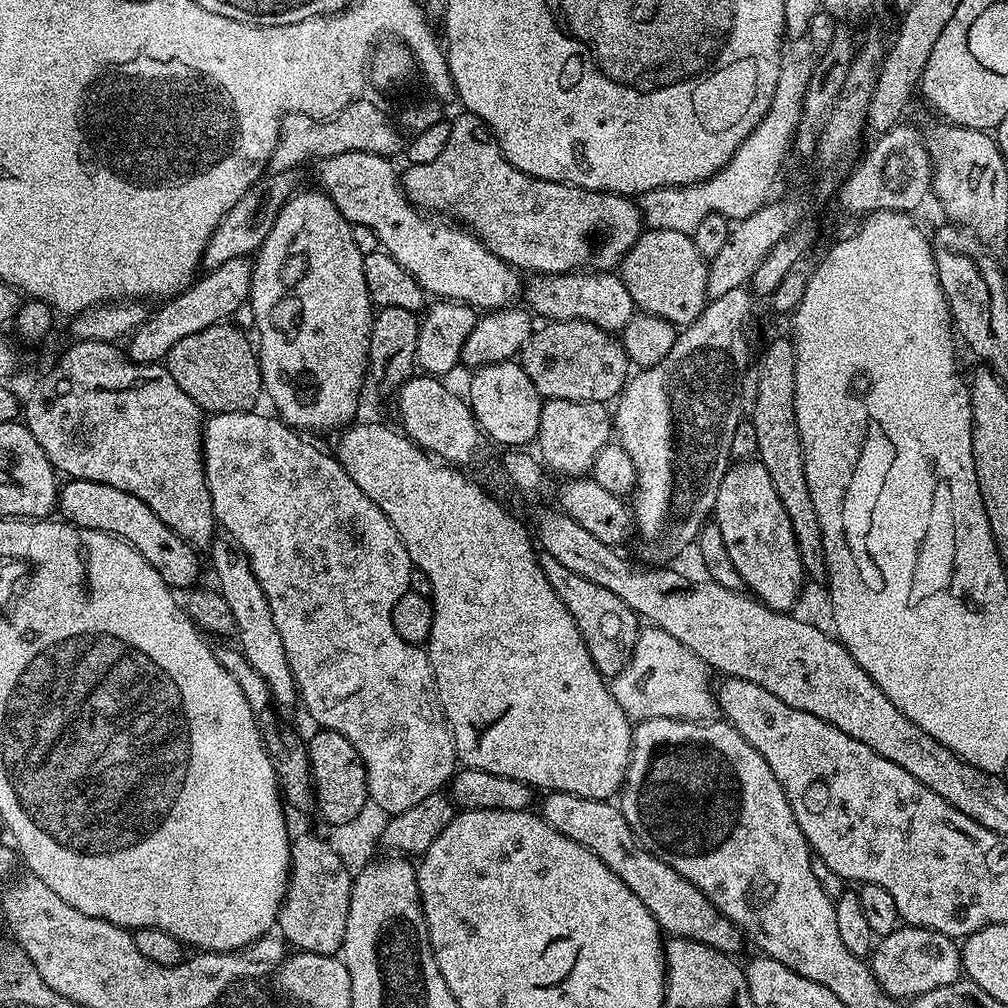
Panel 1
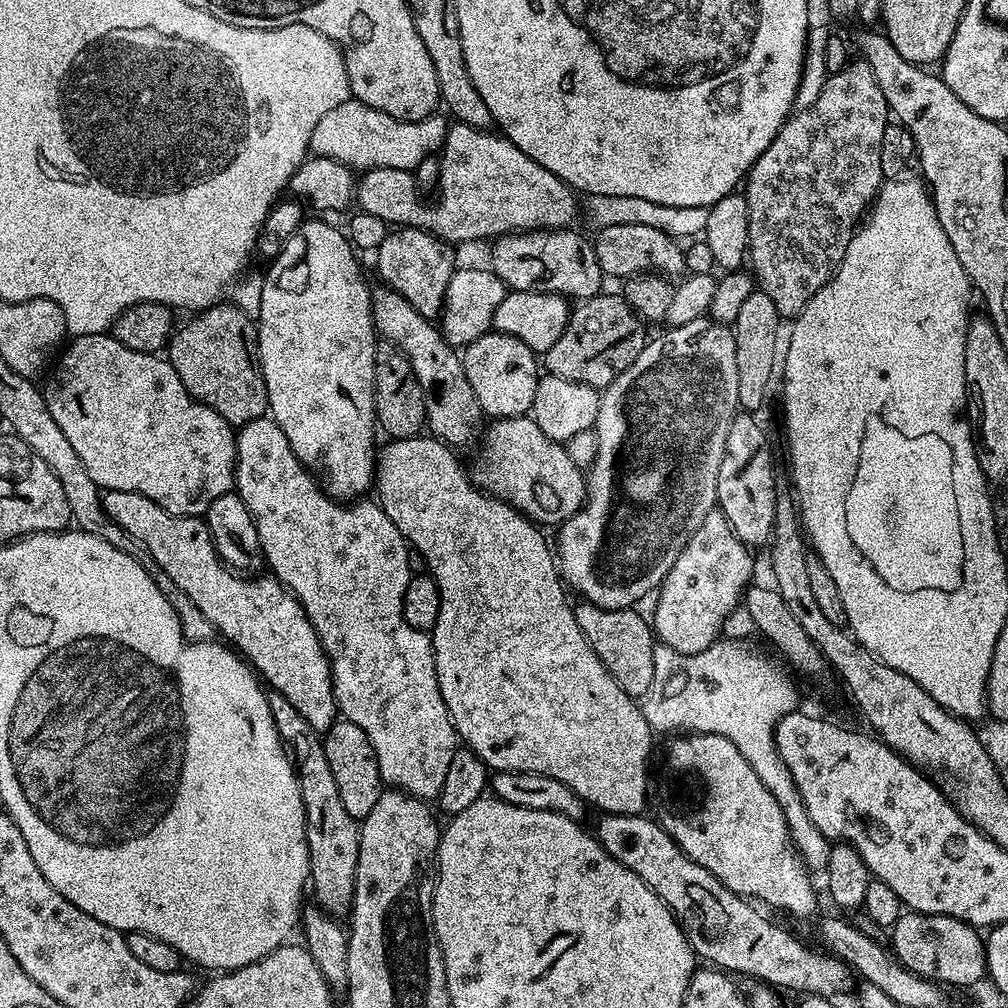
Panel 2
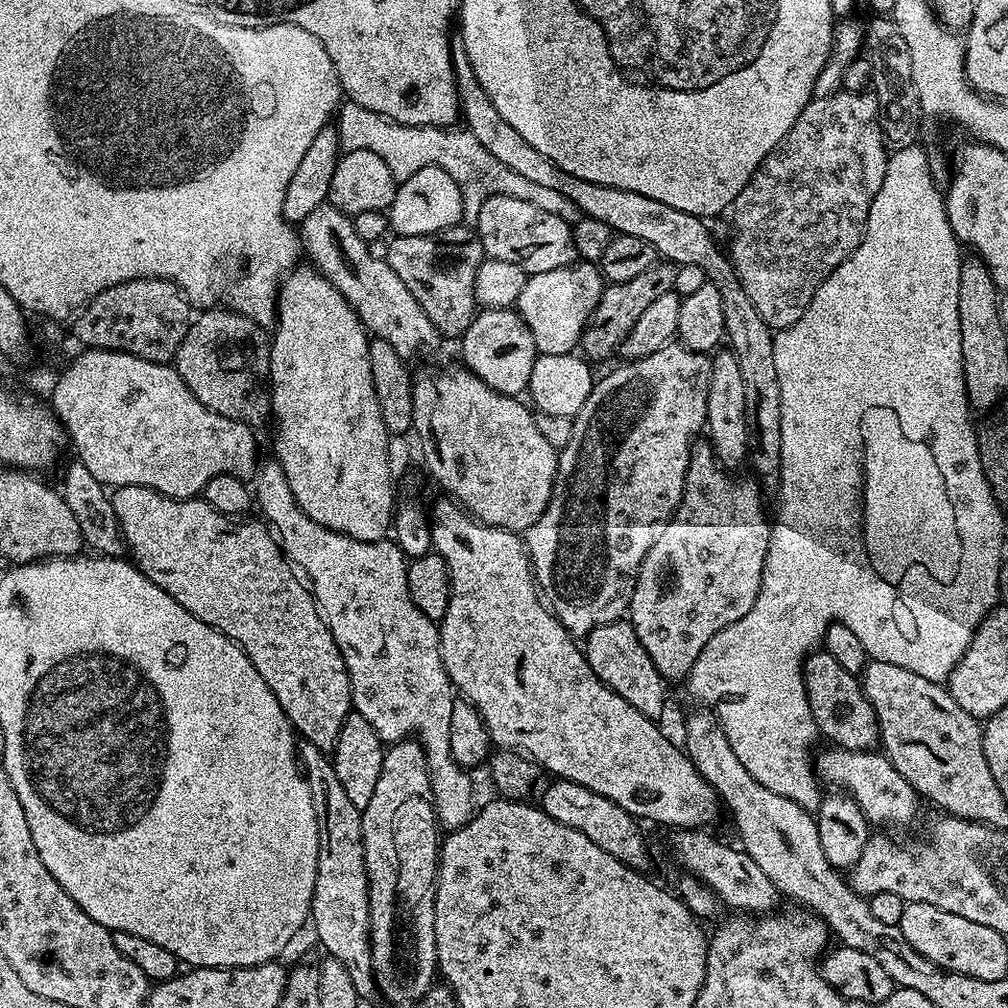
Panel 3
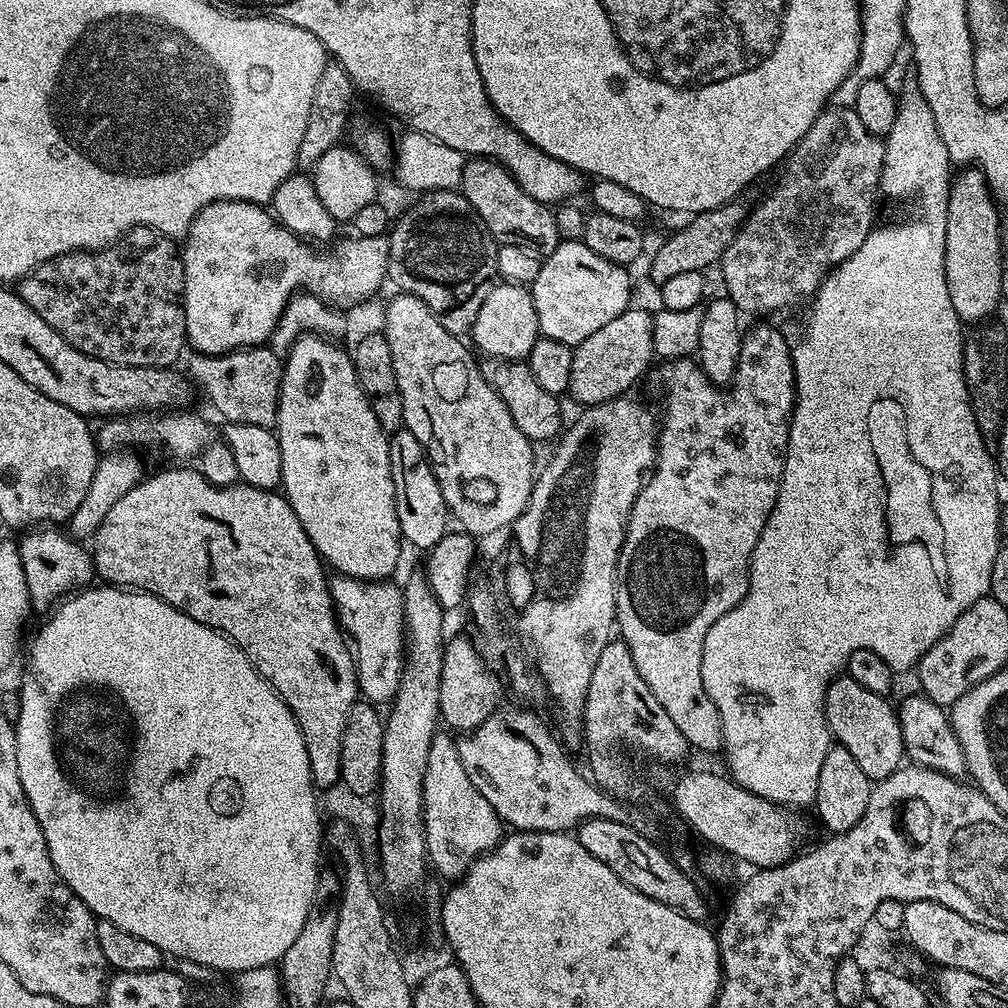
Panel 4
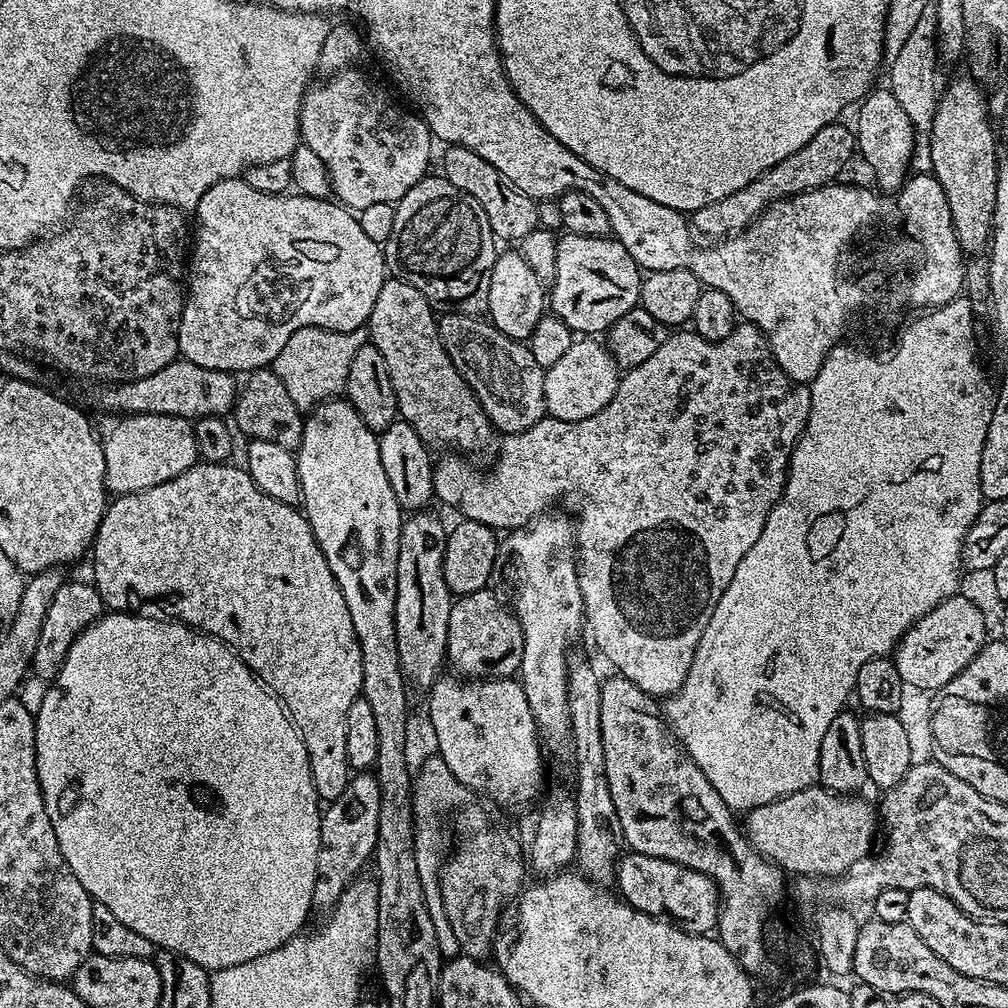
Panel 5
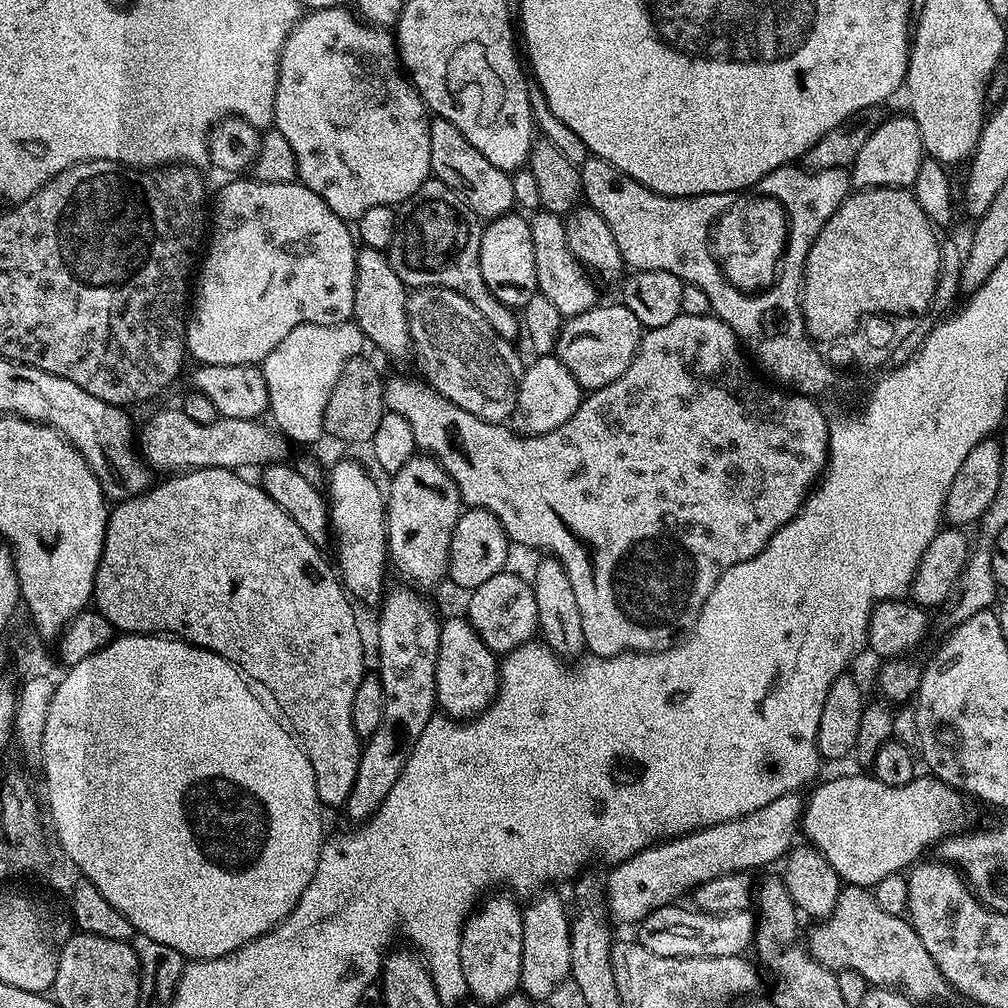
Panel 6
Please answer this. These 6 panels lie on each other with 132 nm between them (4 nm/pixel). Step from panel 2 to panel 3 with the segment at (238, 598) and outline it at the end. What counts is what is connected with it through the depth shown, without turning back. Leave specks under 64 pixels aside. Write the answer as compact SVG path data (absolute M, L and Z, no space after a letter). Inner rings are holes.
M122 486L111 493L111 500L114 514L117 515L117 520L120 523L120 533L124 538L127 555L130 557L131 563L135 564L136 569L142 574L146 574L146 578L150 578L150 582L154 582L162 590L166 590L166 594L170 594L170 598L174 598L174 602L178 602L187 612L194 614L194 618L206 622L214 630L218 630L223 636L236 643L239 648L243 648L250 658L254 670L258 670L258 674L262 674L262 682L266 682L266 686L270 686L274 698L278 698L282 710L288 716L293 729L298 733L299 739L318 746L318 750L331 753L338 742L338 734L342 734L342 722L346 722L348 713L353 711L350 678L342 654L330 634L328 624L321 616L319 608L316 607L316 597L312 595L309 585L301 579L297 569L284 555L284 551L280 548L267 523L261 522L259 519L256 521L248 520L252 518L223 516L218 510L211 508L203 498L172 500L170 497L163 496L160 492L150 490L146 486Z

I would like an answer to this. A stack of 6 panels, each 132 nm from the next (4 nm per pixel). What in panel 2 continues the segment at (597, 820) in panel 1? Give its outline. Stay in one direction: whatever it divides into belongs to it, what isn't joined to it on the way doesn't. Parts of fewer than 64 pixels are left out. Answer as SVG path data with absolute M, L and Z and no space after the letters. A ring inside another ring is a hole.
M604 814L599 818L601 820L594 827L596 841L618 863L638 874L638 878L642 878L642 882L650 886L662 902L666 902L701 961L737 977L753 976L753 981L763 982L777 990L789 988L799 994L829 998L853 991L854 973L845 960L839 960L824 950L815 952L807 948L782 925L767 920L751 899L731 892L714 878L714 874L710 874L710 870L690 859L651 815Z

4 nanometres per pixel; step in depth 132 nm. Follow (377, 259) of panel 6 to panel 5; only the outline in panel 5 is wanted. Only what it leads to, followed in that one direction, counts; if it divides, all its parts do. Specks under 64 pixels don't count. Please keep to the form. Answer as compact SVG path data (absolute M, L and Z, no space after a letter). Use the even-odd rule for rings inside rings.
M385 279L382 290L378 294L378 302L374 302L374 310L368 319L366 332L371 344L386 361L386 370L394 386L399 419L409 423L425 445L441 444L444 450L459 450L464 454L472 454L468 452L480 452L491 442L494 429L488 421L488 415L482 410L478 398L472 393L462 374L458 374L454 362L450 362L450 354L446 354L440 341L437 313L421 292L401 280Z

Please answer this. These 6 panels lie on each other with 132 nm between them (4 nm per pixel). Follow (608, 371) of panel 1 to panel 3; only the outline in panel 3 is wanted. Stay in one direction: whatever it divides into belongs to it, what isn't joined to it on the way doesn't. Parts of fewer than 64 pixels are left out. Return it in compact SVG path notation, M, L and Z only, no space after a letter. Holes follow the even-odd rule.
M657 262L642 270L642 274L634 274L634 278L626 282L609 283L600 296L594 314L588 319L584 333L580 335L579 351L592 362L604 360L607 356L615 357L619 353L620 345L634 330L638 318L642 318L646 306L662 298L662 294L672 291L676 269L677 265L671 262Z

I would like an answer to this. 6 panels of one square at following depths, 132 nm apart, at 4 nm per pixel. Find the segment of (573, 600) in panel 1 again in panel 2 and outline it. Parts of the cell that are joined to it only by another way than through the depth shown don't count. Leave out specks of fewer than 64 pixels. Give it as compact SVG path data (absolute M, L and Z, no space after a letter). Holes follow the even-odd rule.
M587 602L575 605L576 621L594 654L610 670L614 682L634 698L643 698L654 678L654 633L652 625L636 613L635 607L610 610Z

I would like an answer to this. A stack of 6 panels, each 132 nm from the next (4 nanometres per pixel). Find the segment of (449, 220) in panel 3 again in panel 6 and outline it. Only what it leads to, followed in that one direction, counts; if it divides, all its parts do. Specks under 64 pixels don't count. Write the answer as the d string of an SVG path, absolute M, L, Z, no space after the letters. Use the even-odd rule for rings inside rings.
M232 178L228 185L221 190L214 200L216 209L210 212L210 239L206 244L206 251L202 256L202 263L198 268L198 283L194 288L194 311L188 321L187 355L196 359L197 365L202 364L255 364L259 365L267 355L295 327L303 324L347 324L353 319L356 302L356 254L358 240L353 229L314 194L305 184L293 182L290 184L264 184L255 178Z

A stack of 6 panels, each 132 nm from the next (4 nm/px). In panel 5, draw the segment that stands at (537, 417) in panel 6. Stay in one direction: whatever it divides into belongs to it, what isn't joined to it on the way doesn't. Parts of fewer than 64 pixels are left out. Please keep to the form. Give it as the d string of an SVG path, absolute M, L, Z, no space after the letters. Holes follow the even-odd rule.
M596 338L573 339L570 350L544 374L544 406L547 415L560 421L581 421L590 418L614 398L622 375L616 359Z

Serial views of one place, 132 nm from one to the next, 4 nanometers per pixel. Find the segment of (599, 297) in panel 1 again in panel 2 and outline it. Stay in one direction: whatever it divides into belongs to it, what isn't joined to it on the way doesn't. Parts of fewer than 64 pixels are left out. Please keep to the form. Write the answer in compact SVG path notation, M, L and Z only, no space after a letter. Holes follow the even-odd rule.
M571 227L509 232L491 245L491 271L513 292L553 292L572 302L601 295L602 273L591 239L583 240Z

